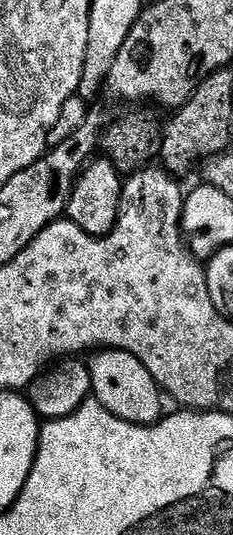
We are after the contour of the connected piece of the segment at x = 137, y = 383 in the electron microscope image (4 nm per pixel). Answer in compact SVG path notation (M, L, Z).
M100 350L91 355L92 362L87 363L92 381L91 397L97 398L114 416L126 420L135 426L154 426L160 421L160 385L146 372L146 364L125 350Z

